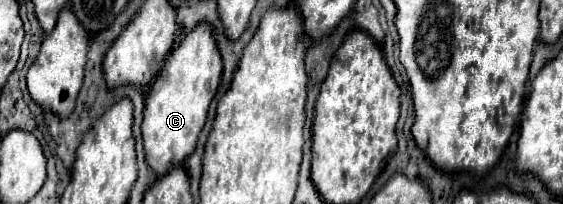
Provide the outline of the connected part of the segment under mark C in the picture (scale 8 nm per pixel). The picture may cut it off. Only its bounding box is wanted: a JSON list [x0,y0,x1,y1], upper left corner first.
[142,23,222,175]

